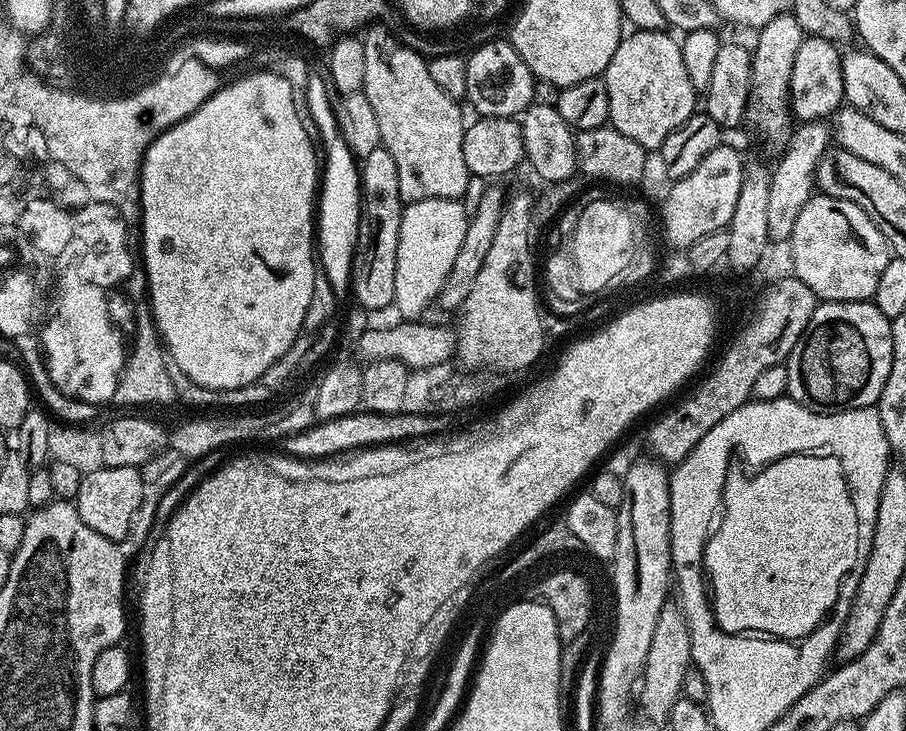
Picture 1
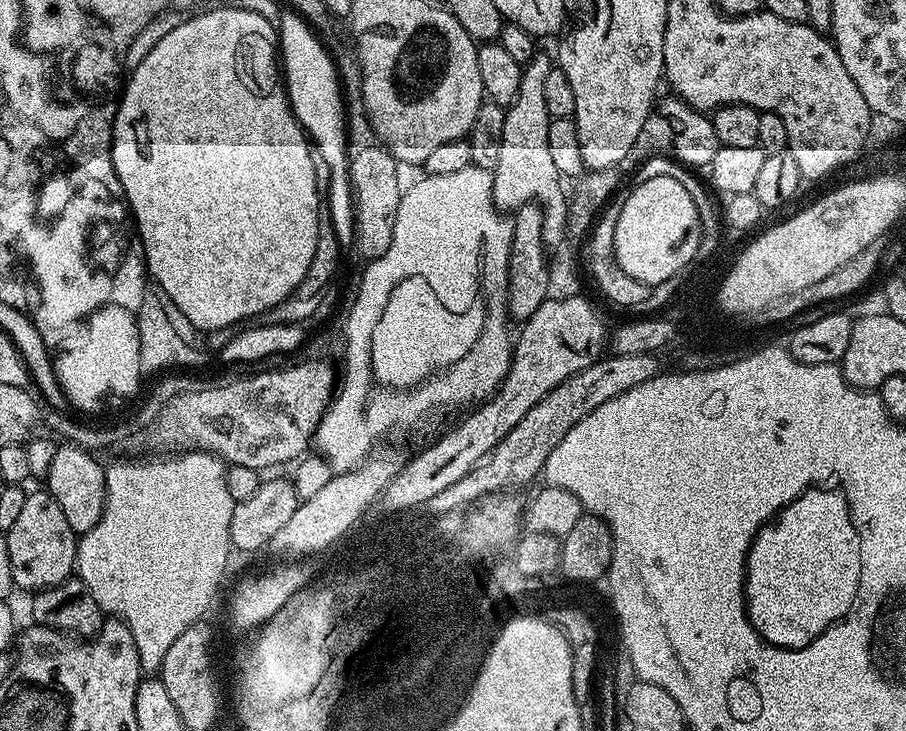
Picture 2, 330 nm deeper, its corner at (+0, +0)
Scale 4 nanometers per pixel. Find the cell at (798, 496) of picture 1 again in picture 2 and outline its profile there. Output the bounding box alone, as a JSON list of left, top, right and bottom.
[744,486,862,648]

